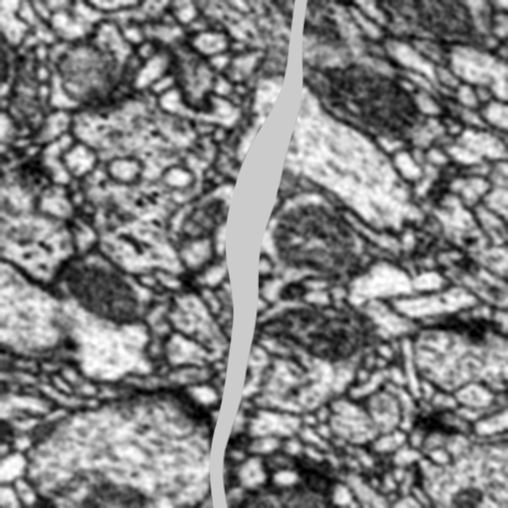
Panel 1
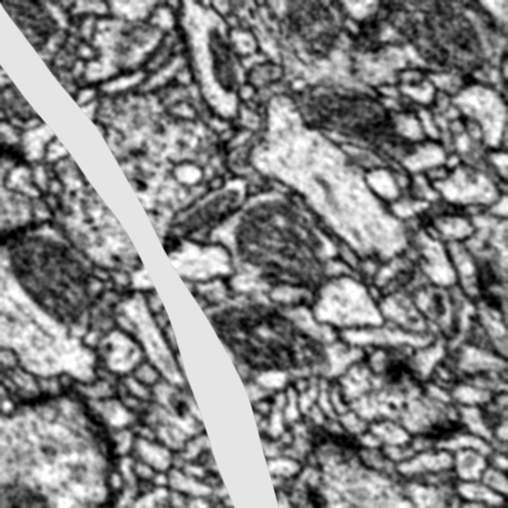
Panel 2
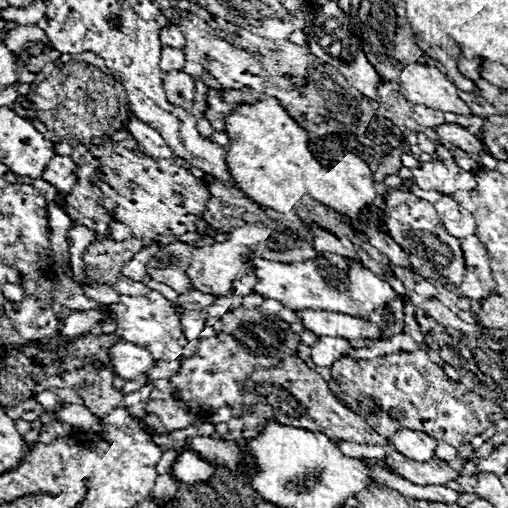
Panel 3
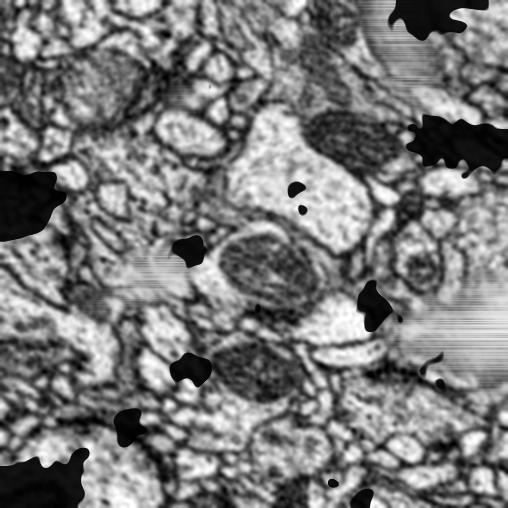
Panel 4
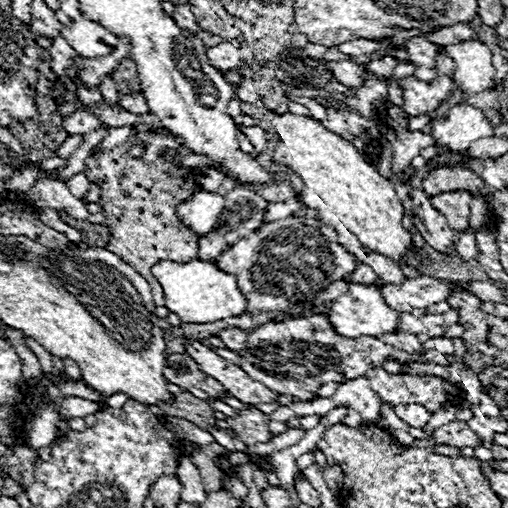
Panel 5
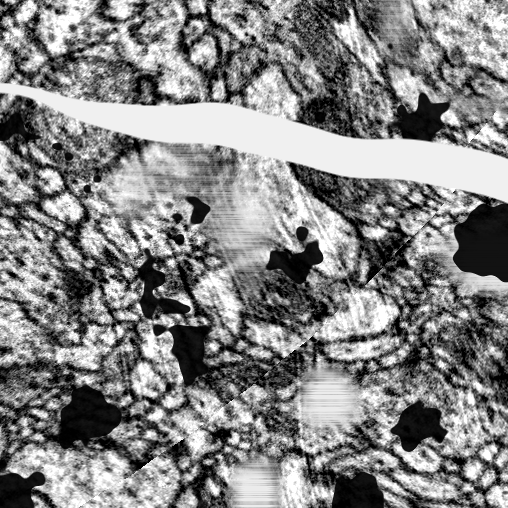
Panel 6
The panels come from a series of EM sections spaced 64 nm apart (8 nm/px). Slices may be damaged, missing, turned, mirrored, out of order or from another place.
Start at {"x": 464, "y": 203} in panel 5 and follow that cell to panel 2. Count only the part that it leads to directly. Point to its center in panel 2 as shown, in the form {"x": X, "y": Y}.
{"x": 468, "y": 273}

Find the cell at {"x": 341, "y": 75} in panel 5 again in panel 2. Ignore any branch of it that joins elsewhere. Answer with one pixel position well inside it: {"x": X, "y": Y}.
{"x": 405, "y": 124}

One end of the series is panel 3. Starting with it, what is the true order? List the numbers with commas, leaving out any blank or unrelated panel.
3, 6, 4, 1, 2, 5

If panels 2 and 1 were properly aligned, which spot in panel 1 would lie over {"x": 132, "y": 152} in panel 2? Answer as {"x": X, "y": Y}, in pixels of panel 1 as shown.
{"x": 119, "y": 169}

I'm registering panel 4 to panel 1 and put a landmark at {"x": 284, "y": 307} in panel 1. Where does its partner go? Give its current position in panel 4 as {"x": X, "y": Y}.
{"x": 243, "y": 339}

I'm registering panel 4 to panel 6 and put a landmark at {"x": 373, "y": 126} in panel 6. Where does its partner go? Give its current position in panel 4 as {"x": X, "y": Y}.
{"x": 389, "y": 132}

